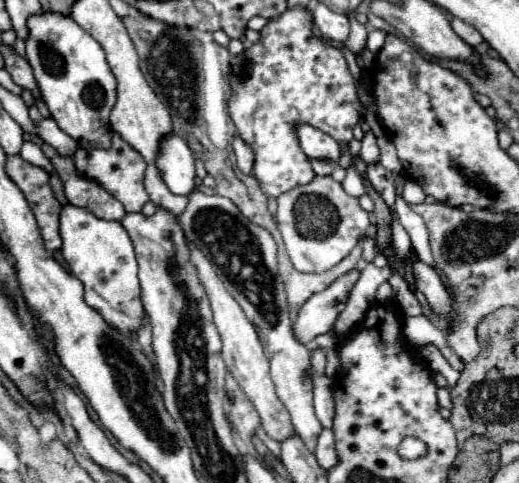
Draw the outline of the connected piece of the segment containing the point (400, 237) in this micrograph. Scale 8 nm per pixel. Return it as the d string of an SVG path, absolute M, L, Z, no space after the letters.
M396 220L392 223L392 229L392 245L396 250L397 258L401 261L404 261L405 257L412 248L409 235Z

